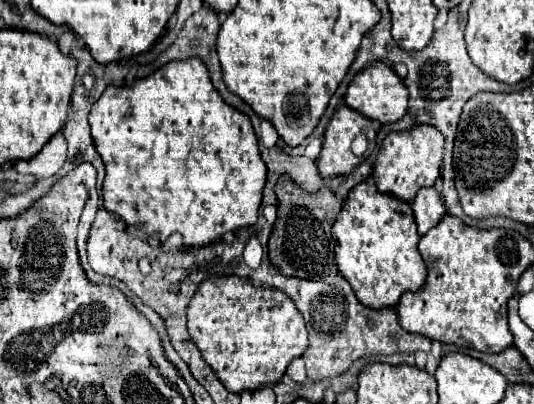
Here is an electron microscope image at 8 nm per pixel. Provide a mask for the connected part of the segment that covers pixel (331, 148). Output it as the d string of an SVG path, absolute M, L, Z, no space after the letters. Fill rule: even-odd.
M340 107L330 119L324 133L324 145L318 157L320 177L328 179L352 173L354 167L358 167L374 151L376 133L378 133L378 123L362 117L350 107ZM358 133L364 133L368 137L368 151L364 157L356 157L350 149Z

